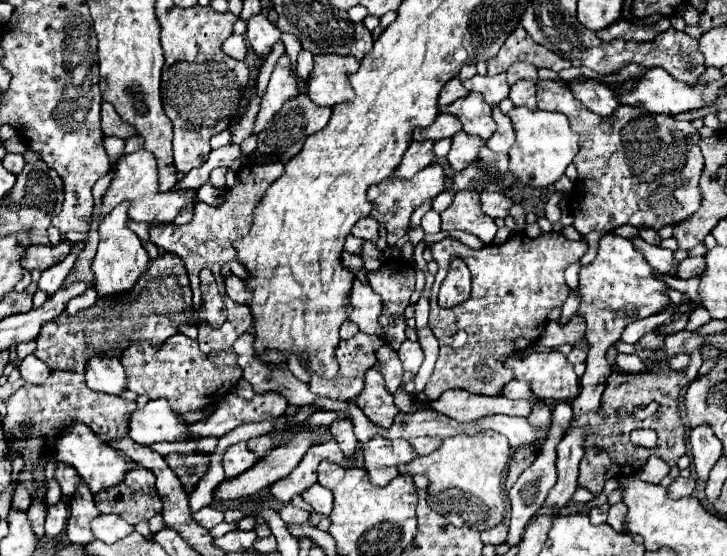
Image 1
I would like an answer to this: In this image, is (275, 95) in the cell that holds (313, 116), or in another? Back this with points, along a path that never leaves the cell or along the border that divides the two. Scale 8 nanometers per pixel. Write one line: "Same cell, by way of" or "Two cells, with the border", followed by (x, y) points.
Two cells, with the border (257, 134), (264, 130), (267, 122), (272, 120), (272, 117), (282, 108), (286, 101), (295, 99), (300, 94)

